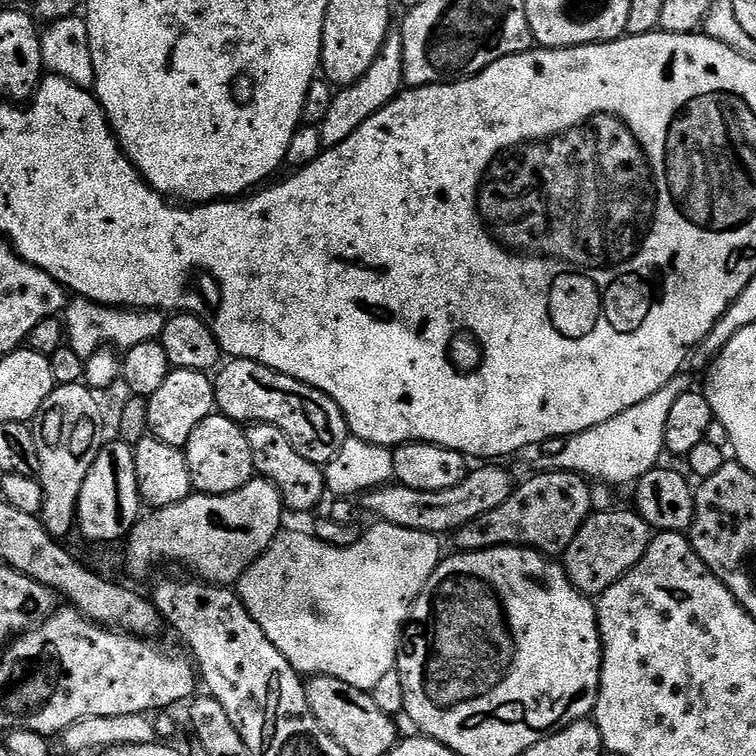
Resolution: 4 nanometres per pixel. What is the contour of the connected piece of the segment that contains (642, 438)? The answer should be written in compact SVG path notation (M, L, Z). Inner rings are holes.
M681 372L658 393L652 394L638 406L630 406L630 410L622 410L622 414L610 418L610 422L602 422L590 430L582 430L577 436L567 437L561 443L564 445L553 454L551 467L558 472L576 472L589 481L609 486L635 485L636 481L659 465L659 458L665 451L666 423L671 407L693 386L687 373Z

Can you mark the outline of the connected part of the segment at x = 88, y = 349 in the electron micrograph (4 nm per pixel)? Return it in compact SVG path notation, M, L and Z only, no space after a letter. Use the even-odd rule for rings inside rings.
M77 296L67 303L64 311L67 345L85 361L103 347L111 346L113 349L125 352L134 346L141 345L142 342L159 339L162 330L165 329L166 320L167 315L161 312L160 309L112 308L108 305L94 303L92 300Z

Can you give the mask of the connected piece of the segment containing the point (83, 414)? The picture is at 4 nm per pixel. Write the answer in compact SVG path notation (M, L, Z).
M82 382L57 385L47 399L41 418L33 423L38 445L38 479L44 492L40 517L48 532L57 538L65 538L75 529L82 483L106 442L102 408L95 397L97 395Z

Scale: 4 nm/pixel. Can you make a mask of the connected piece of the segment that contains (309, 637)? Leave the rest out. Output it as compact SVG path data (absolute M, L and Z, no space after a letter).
M376 522L373 525L372 529L369 527L365 531L361 540L354 542L354 546L349 548L335 548L326 542L317 540L315 535L309 533L307 536L304 532L281 531L267 552L263 552L238 581L238 595L246 606L250 618L254 618L254 622L258 622L258 626L262 626L262 634L266 634L266 638L270 638L270 642L274 642L274 646L278 646L282 658L286 658L286 662L290 662L292 669L299 672L301 677L329 676L330 678L338 678L342 682L350 682L350 686L363 692L371 692L373 686L396 667L396 654L400 650L400 637L405 624L408 623L408 615L412 613L412 604L422 594L426 582L434 574L436 567L440 565L442 559L442 553L440 553L441 537L431 532L419 532L383 522Z

